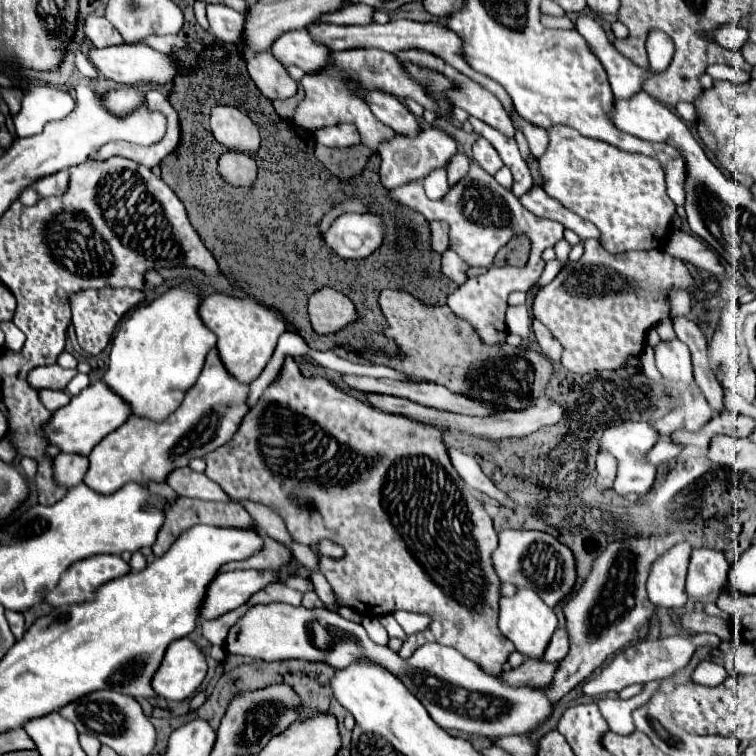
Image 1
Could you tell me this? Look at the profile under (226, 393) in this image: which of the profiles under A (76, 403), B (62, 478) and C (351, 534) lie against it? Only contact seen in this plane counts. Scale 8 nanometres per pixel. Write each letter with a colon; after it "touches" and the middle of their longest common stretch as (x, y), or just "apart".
A: touches (107, 435)
B: touches (86, 470)
C: touches (230, 438)

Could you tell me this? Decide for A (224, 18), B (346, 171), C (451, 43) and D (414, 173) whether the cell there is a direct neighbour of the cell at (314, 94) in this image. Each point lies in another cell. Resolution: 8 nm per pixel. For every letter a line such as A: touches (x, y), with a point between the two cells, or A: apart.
A: apart
B: touches (366, 147)
C: touches (363, 47)
D: touches (384, 142)

